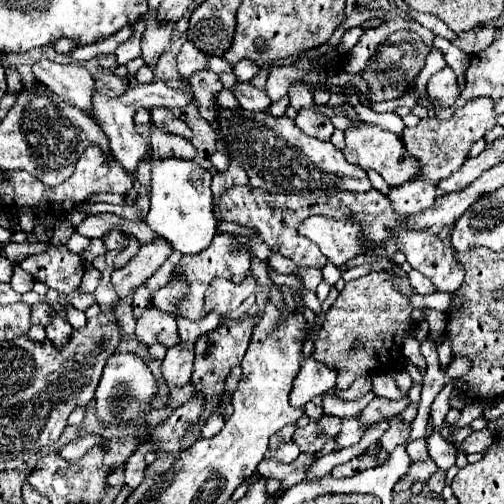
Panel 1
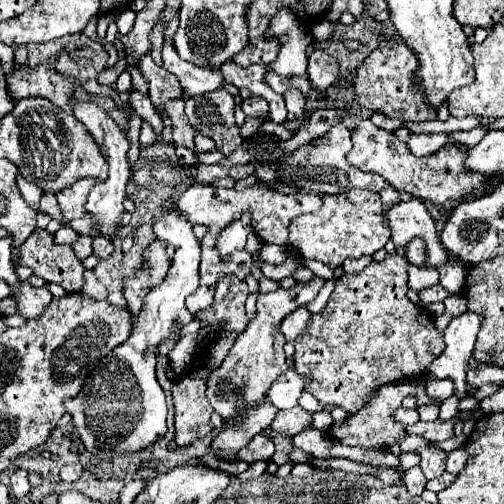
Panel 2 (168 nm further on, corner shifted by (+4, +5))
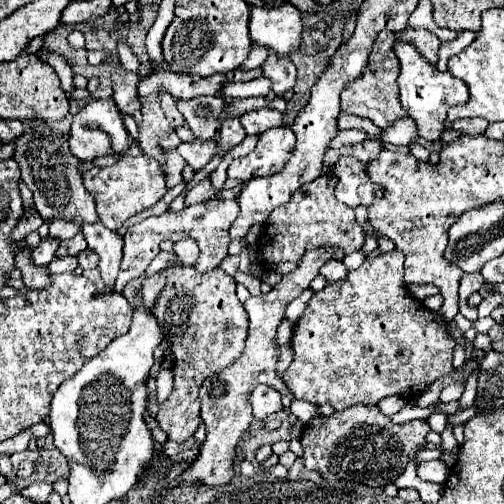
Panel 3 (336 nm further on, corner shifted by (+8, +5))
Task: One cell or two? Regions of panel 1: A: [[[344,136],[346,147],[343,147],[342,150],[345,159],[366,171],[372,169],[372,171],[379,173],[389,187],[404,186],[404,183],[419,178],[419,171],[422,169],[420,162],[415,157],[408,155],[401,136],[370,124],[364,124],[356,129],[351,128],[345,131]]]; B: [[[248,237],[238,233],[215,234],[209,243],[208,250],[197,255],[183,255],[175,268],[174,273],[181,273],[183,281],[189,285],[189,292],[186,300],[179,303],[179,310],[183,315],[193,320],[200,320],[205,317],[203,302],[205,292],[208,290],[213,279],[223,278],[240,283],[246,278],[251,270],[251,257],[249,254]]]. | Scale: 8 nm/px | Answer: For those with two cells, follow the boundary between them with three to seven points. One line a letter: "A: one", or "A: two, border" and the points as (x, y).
A: one
B: one

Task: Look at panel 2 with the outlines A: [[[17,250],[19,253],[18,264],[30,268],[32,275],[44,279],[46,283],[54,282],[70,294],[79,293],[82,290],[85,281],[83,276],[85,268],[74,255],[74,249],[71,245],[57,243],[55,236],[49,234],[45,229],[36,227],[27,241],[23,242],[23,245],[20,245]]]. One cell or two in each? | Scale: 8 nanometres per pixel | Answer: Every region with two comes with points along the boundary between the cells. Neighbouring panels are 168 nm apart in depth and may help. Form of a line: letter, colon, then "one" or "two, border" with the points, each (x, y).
A: one

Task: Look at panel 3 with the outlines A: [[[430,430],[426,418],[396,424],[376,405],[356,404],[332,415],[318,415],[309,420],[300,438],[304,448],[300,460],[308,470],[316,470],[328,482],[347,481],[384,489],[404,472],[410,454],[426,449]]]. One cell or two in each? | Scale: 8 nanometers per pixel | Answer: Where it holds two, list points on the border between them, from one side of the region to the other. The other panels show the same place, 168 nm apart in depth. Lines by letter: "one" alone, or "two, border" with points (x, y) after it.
A: one

